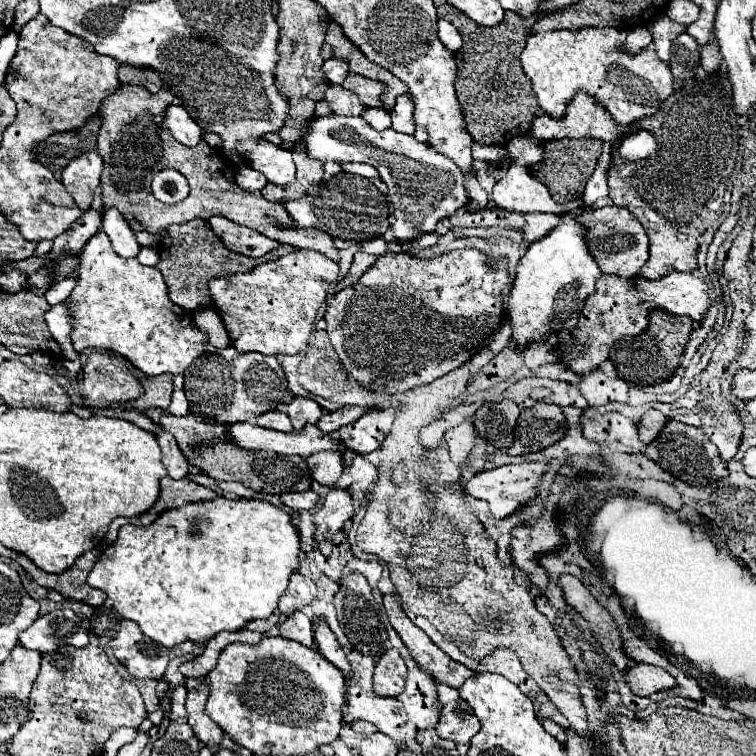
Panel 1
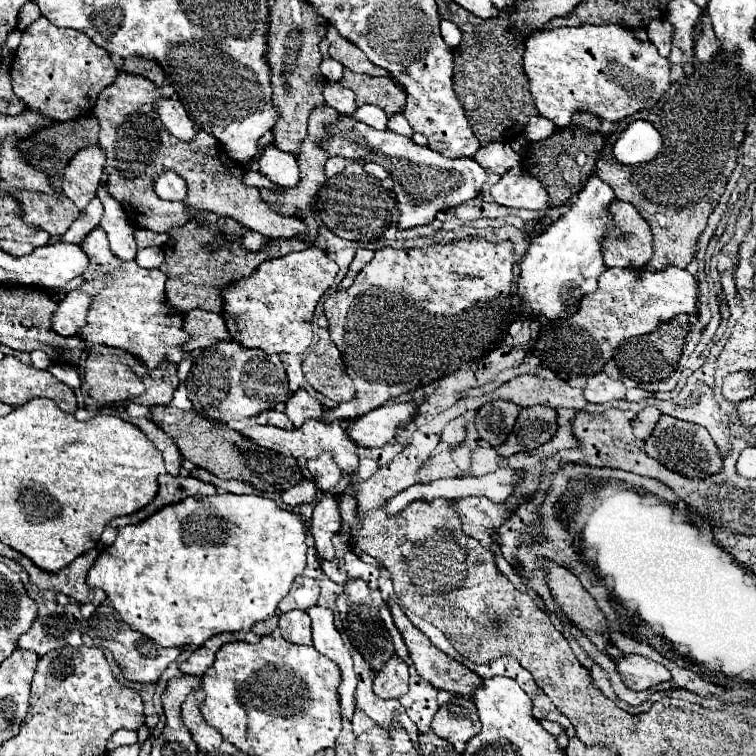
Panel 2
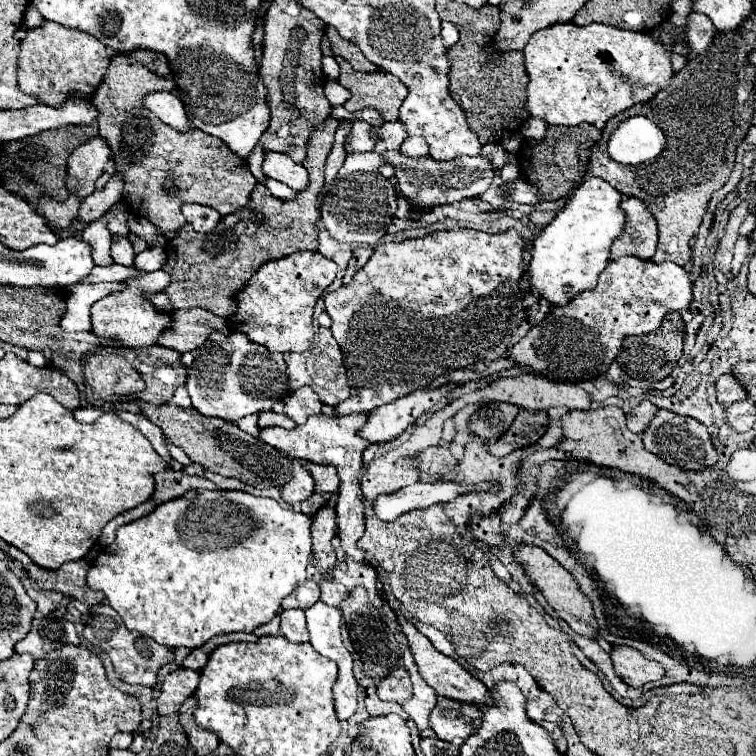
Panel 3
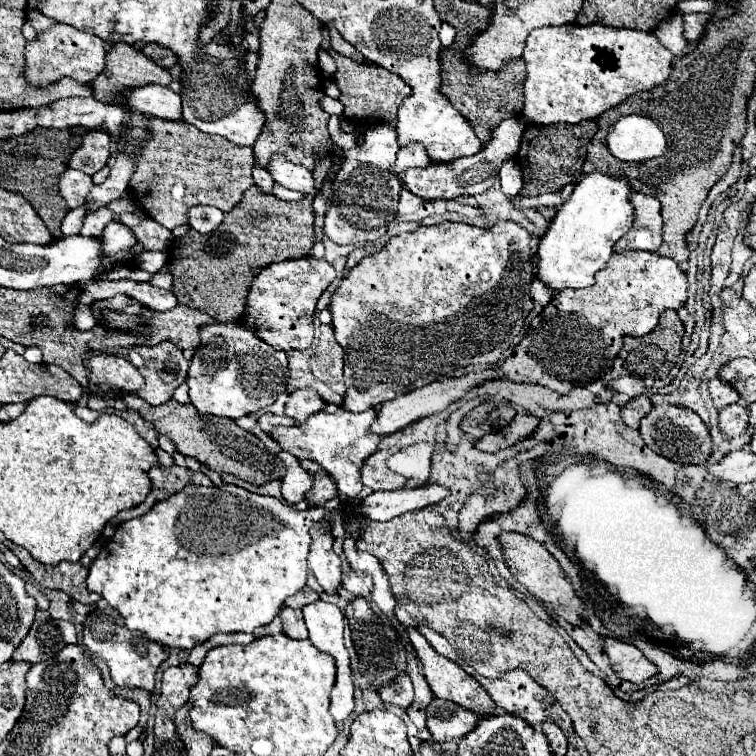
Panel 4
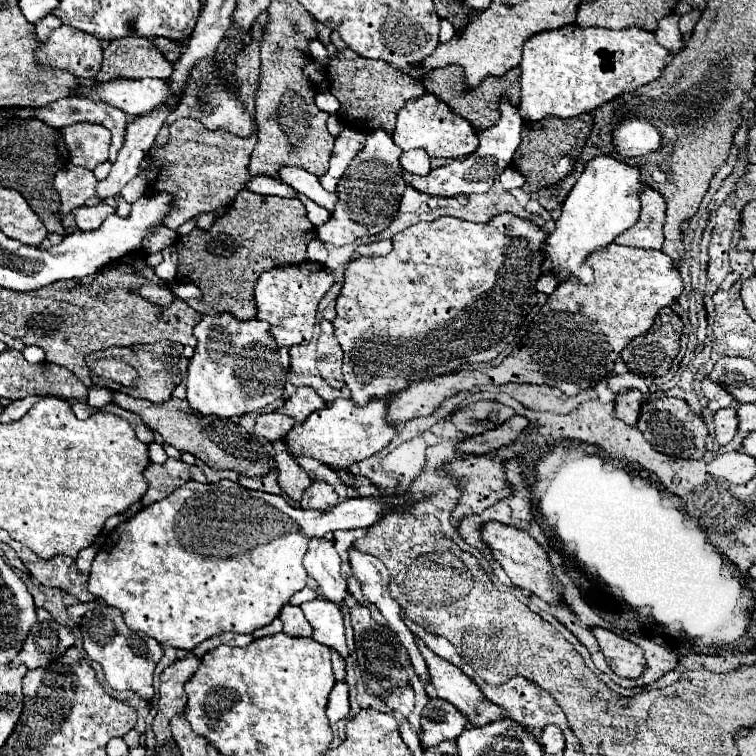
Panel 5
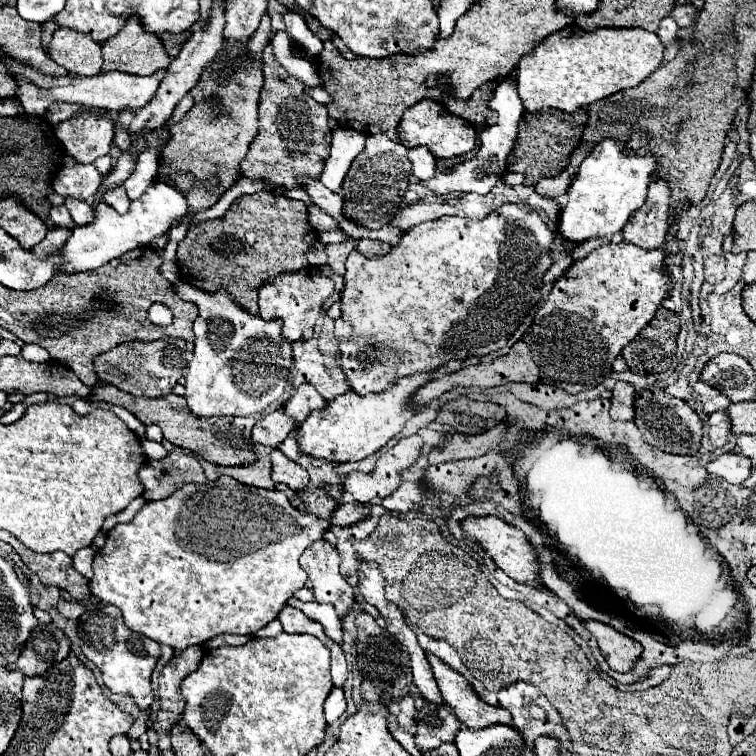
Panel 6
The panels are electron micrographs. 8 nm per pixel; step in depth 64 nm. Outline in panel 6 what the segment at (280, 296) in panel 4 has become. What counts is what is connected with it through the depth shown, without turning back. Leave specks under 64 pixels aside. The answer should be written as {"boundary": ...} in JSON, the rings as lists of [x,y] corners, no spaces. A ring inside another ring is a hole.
{"boundary":[[[308,266],[296,274],[284,274],[276,276],[276,280],[264,284],[258,294],[260,304],[260,316],[262,318],[280,318],[284,322],[282,334],[288,342],[296,340],[308,340],[314,332],[314,322],[320,316],[320,308],[326,298],[330,298],[334,292],[334,282],[326,276],[322,276],[314,266]]]}

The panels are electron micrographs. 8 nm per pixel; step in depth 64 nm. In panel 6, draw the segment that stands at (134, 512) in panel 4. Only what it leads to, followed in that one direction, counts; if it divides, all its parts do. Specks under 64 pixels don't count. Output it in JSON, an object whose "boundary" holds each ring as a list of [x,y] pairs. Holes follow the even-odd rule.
{"boundary":[[[174,450],[162,460],[148,460],[138,470],[138,478],[144,484],[146,500],[168,498],[188,482],[206,482],[198,458],[188,450]]]}

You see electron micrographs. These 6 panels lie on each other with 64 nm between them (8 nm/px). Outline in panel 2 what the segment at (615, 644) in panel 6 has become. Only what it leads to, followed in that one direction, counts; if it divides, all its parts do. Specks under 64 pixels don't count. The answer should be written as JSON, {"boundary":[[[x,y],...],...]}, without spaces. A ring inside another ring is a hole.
{"boundary":[[[622,654],[614,658],[614,664],[622,682],[632,690],[646,690],[658,682],[670,680],[670,672],[662,664],[638,654]]]}

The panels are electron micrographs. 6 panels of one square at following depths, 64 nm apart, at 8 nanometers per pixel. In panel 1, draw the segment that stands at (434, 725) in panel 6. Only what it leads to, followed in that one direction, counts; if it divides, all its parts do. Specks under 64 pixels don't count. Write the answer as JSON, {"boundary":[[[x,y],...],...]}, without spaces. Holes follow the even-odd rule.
{"boundary":[[[458,698],[440,710],[434,728],[440,738],[452,740],[456,744],[468,744],[470,738],[480,732],[480,720],[468,702]]]}

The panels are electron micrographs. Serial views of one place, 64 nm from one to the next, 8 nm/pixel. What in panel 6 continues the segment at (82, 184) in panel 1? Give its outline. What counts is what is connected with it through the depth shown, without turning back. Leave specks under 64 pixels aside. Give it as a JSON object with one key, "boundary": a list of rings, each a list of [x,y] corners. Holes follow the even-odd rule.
{"boundary":[[[82,110],[70,120],[60,122],[54,132],[68,154],[76,156],[82,164],[92,164],[98,156],[108,154],[114,138],[114,124],[108,114]]]}

